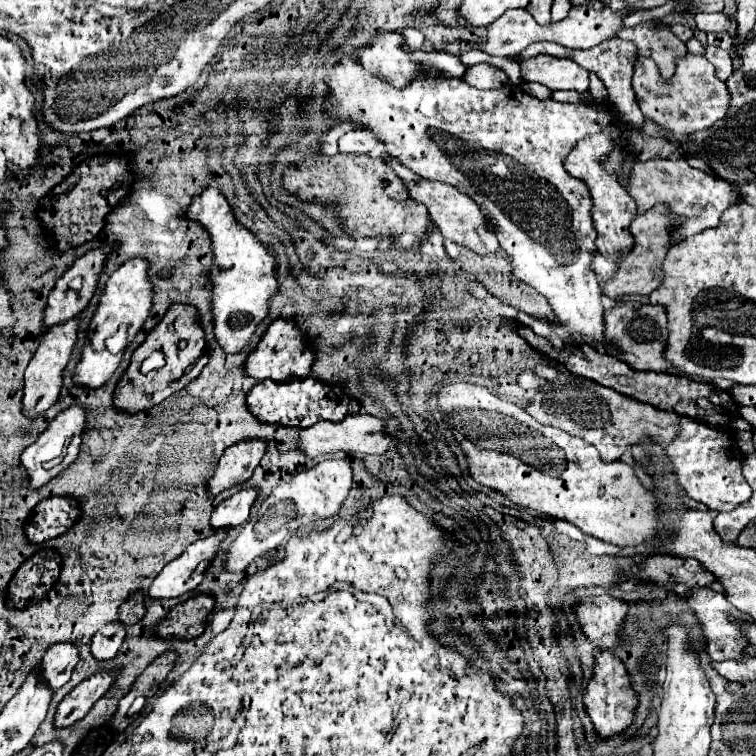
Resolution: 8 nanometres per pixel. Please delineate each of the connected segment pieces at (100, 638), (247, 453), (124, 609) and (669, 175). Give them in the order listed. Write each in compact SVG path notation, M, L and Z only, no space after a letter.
M113 622L103 626L91 640L91 654L95 660L103 662L103 660L111 660L117 656L121 642L125 638L125 628L121 628L121 624Z
M241 442L229 446L219 458L213 476L207 480L207 490L213 496L217 496L219 492L229 490L235 484L249 480L263 454L265 454L265 444L261 442Z
M131 594L119 608L117 614L117 622L125 624L125 626L133 626L137 624L145 614L145 596L143 594Z
M653 158L647 162L635 162L629 174L627 192L637 202L637 212L643 214L655 204L667 204L673 214L681 216L683 222L675 224L671 230L671 240L685 240L705 228L719 226L721 214L739 200L739 192L727 182L709 172L691 168L683 158L681 160L661 160Z

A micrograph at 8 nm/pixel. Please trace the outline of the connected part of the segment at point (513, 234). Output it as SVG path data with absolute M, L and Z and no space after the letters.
M343 54L337 64L333 66L331 72L327 72L325 76L325 84L327 84L327 90L329 90L329 100L331 104L327 106L327 116L325 120L333 120L335 124L343 124L343 122L351 122L351 124L357 124L361 126L363 130L371 130L373 136L385 144L385 150L387 150L387 156L399 160L405 168L409 168L411 172L415 172L419 178L427 178L427 180L439 180L439 182L445 182L445 184L453 184L459 192L467 194L469 198L473 198L477 202L477 206L481 208L485 220L487 220L487 228L497 236L499 240L499 246L501 250L511 258L511 268L513 268L513 276L529 286L533 286L539 294L543 294L551 308L555 310L555 316L559 320L559 324L569 332L569 338L573 342L589 342L591 346L595 346L597 350L603 350L607 348L607 352L613 352L613 348L609 348L605 344L605 340L601 338L603 336L603 304L601 304L601 290L599 290L599 278L593 274L593 270L589 268L589 260L593 258L593 252L595 252L595 228L593 228L593 222L591 222L591 196L585 188L585 184L573 176L569 176L563 168L563 158L573 150L573 144L577 144L577 140L589 136L589 134L595 134L595 110L589 108L589 106L583 106L583 104L563 104L563 102L553 102L553 100L533 100L529 94L521 92L519 86L503 86L503 88L497 88L497 90L479 90L479 88L473 88L469 86L463 78L431 78L429 74L423 76L425 70L419 70L419 76L415 76L411 82L407 82L407 86L403 88L395 88L391 82L383 80L383 76L379 72L371 72L367 68L363 68L363 64L355 58L355 56L349 56L349 54Z

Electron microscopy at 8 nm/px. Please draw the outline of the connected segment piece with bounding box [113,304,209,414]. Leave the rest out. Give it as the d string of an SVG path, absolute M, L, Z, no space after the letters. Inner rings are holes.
M177 304L177 308L169 308L169 312L165 314L165 318L147 334L145 342L133 352L131 356L131 364L127 366L125 374L121 376L115 394L113 394L113 406L121 412L129 412L129 414L137 414L143 410L149 410L151 406L161 404L165 398L169 398L171 394L179 392L181 388L185 388L191 380L195 380L199 376L199 372L203 370L203 366L207 364L207 344L205 344L205 336L203 336L203 328L197 322L197 312L195 308L185 308L185 304ZM161 350L165 356L165 366L161 370L149 372L149 374L141 374L141 362L145 358L149 358L153 352Z

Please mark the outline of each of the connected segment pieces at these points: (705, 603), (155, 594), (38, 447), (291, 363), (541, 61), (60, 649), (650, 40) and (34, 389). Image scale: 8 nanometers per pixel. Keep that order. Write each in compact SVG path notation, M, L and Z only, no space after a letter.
M691 588L685 598L689 600L689 610L699 616L703 624L703 636L705 636L705 654L711 656L711 660L721 662L729 658L741 658L743 654L737 654L737 648L749 646L747 638L725 620L725 612L737 612L729 600L725 600L723 594L713 592L709 588Z
M221 528L221 532L213 532L209 538L201 538L187 546L179 558L171 560L159 572L147 592L147 598L165 600L193 592L205 578L205 568L211 564L213 556L217 554L217 546L227 536L227 532L229 528Z
M71 406L71 408L67 408L65 412L61 412L53 422L49 422L47 430L37 438L35 444L31 444L31 446L25 448L25 452L21 454L21 464L23 464L25 470L27 470L27 482L29 482L27 486L29 486L31 490L37 490L37 488L45 486L51 478L55 478L53 472L55 472L57 468L63 470L69 462L75 460L75 456L77 456L77 452L79 452L79 446L81 446L81 432L83 432L83 430L85 430L85 408L81 408L81 406Z
M279 318L275 322L271 322L271 326L267 328L265 336L261 338L261 342L257 344L257 348L247 356L245 364L243 364L243 374L255 380L275 380L275 382L287 382L287 380L301 380L307 378L311 364L313 364L313 350L307 344L307 336L299 330L295 320L287 320L287 318Z
M533 56L521 62L523 80L529 82L543 82L551 90L577 90L589 92L587 72L569 60L559 60L553 56Z
M53 644L41 660L39 676L45 680L47 688L57 692L63 684L69 682L73 668L79 662L79 648L75 644Z
M643 22L633 28L623 28L617 32L617 38L631 40L639 48L639 56L655 60L663 80L673 78L675 62L687 54L687 46L661 22Z
M73 318L71 322L53 326L43 334L43 340L41 340L37 352L33 354L33 358L25 370L25 386L23 386L23 414L25 416L29 416L33 420L41 418L57 402L59 390L61 390L61 374L71 358L73 344L77 340L77 324L79 324L79 320Z

